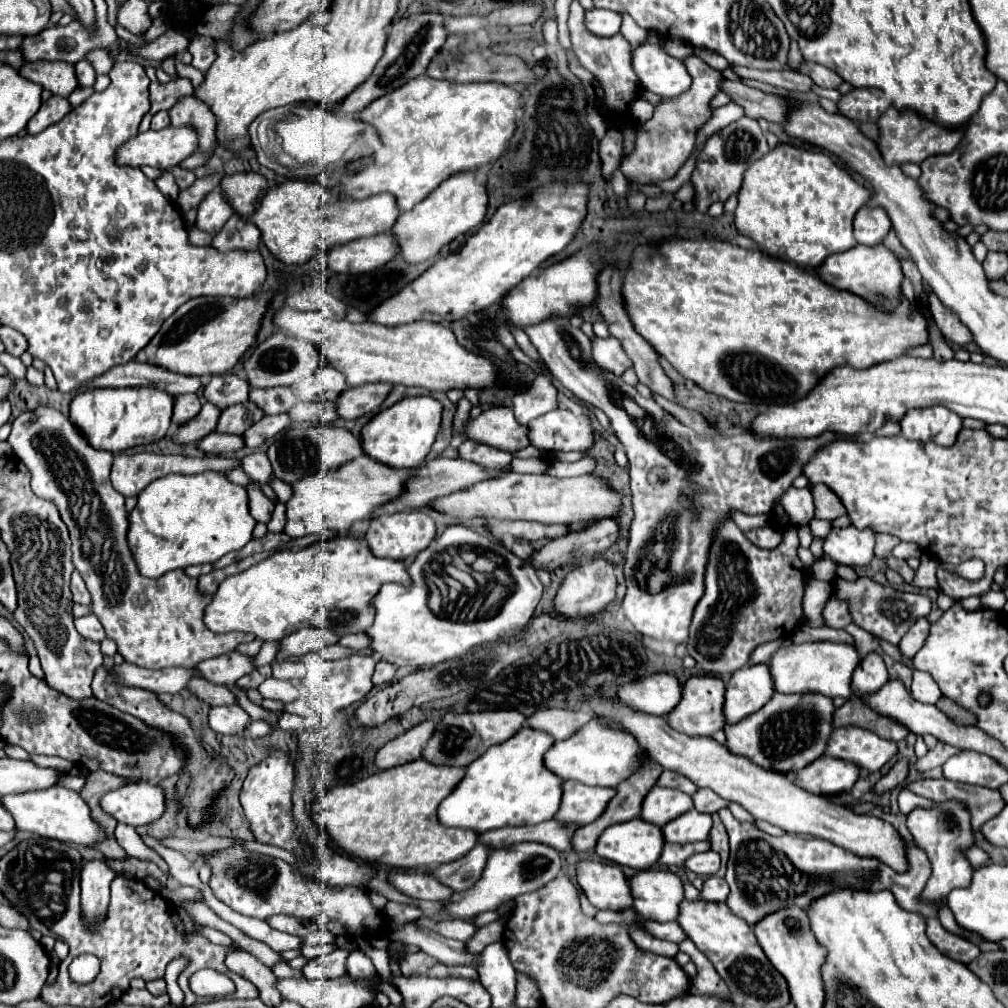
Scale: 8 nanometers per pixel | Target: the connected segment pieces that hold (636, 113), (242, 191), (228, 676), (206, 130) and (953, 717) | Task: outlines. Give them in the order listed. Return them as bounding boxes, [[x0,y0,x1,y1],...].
[[633,100,653,122],[221,172,267,216],[195,652,253,684],[169,96,215,150],[937,696,975,726]]

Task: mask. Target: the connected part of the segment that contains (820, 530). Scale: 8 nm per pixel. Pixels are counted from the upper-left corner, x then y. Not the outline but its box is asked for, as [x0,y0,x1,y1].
[809,520,831,538]

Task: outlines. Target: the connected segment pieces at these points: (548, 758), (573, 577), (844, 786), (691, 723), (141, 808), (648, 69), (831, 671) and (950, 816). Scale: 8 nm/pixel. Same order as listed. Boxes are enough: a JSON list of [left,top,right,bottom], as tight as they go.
[[545,720,641,788],[553,558,625,618],[795,756,857,796],[665,676,725,736],[101,782,165,826],[633,32,693,96],[769,642,859,698],[907,800,975,898]]

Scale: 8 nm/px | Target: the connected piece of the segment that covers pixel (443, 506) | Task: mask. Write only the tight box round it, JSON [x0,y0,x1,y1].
[431,474,621,522]

